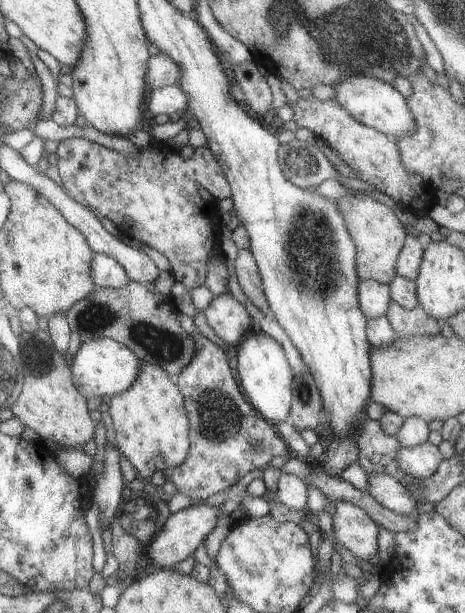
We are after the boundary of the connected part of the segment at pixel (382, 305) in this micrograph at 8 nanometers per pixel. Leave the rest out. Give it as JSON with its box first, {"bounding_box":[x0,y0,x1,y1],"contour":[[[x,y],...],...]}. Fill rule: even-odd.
{"bounding_box":[359,280,391,319],"contour":[[[362,280],[359,288],[359,304],[367,319],[381,318],[387,316],[391,295],[388,285],[374,280]]]}

